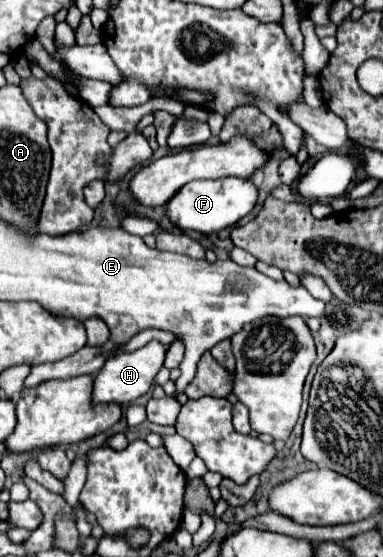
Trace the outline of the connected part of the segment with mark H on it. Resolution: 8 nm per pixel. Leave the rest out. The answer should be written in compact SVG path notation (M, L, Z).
M149 342L147 346L135 350L135 352L121 352L107 360L107 364L99 370L95 376L95 386L93 386L93 400L95 402L117 402L117 404L127 404L137 400L139 396L145 396L149 388L153 386L155 374L161 370L163 360L167 354L167 346L161 342Z

